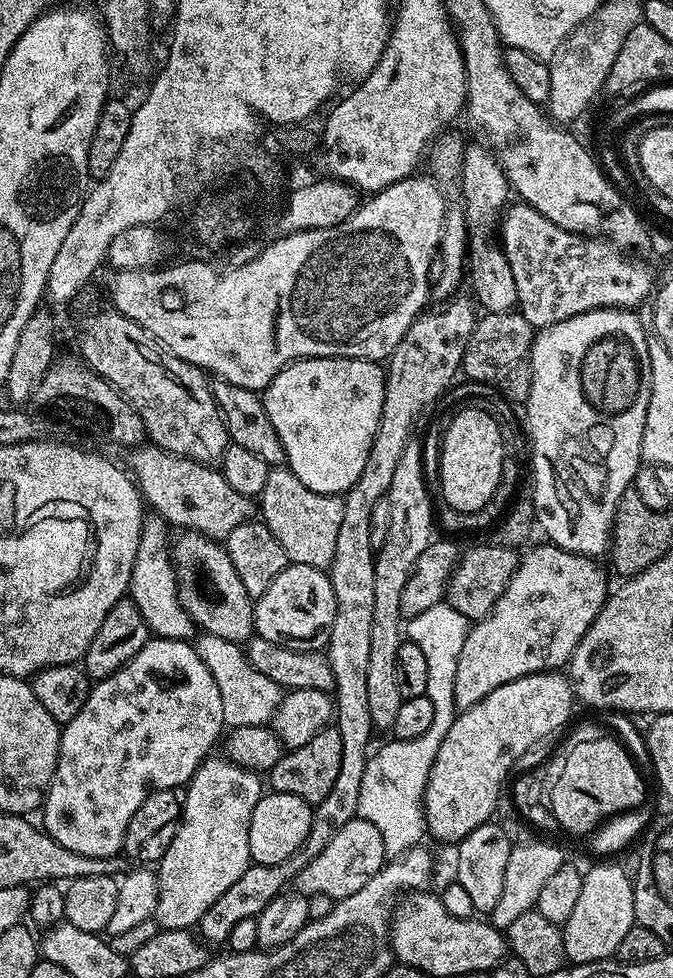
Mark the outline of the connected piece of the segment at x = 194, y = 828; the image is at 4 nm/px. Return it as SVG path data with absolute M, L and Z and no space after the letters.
M209 755L199 770L188 781L188 797L184 813L180 815L180 823L176 825L174 842L166 854L158 862L158 906L154 917L161 929L186 928L199 925L202 914L218 902L218 897L226 894L242 874L246 874L248 865L253 863L250 852L250 824L254 816L254 808L262 795L261 777L249 768L243 768L231 758L223 755Z

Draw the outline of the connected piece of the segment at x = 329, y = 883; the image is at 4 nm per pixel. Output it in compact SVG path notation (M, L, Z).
M354 819L346 822L334 838L330 838L330 843L314 862L310 862L300 871L295 878L295 891L304 893L310 897L314 894L330 894L330 898L341 900L350 894L358 894L374 874L378 874L384 869L386 857L382 846L382 834L378 834L378 829L374 822L366 822L362 819Z

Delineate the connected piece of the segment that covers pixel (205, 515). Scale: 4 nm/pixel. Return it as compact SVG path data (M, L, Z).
M151 442L141 443L129 452L132 453L128 456L126 468L136 481L145 505L169 525L181 524L181 529L201 532L203 536L223 542L228 539L230 530L253 519L253 497L238 494L238 490L234 490L213 465L176 456Z

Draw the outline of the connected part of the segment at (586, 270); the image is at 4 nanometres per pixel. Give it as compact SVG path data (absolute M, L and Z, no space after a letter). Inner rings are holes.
M514 204L503 209L498 224L498 240L510 262L510 270L514 270L516 285L520 287L519 311L524 313L533 329L549 328L566 318L574 318L574 314L595 308L636 310L648 295L648 299L653 295L652 268L636 257L639 255L629 254L623 248L617 248L612 241L599 236L579 236L577 232L564 230L562 226L550 222L550 218L538 214L538 210L528 204Z

